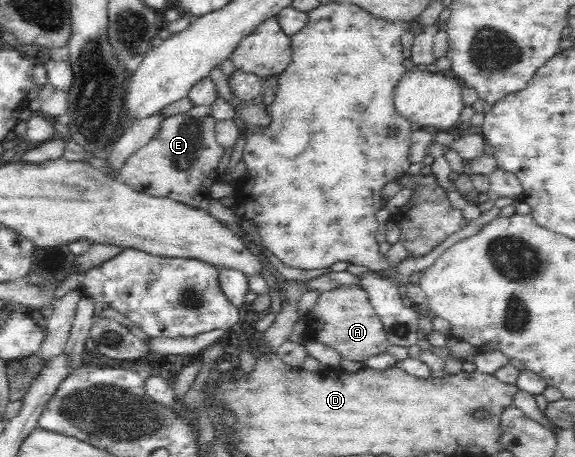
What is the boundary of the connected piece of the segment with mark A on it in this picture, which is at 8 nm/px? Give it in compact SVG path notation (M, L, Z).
M361 286L338 287L321 292L316 306L304 316L307 334L326 346L335 348L343 358L365 361L370 356L386 353L391 344L386 339L386 331L374 312L368 293Z

